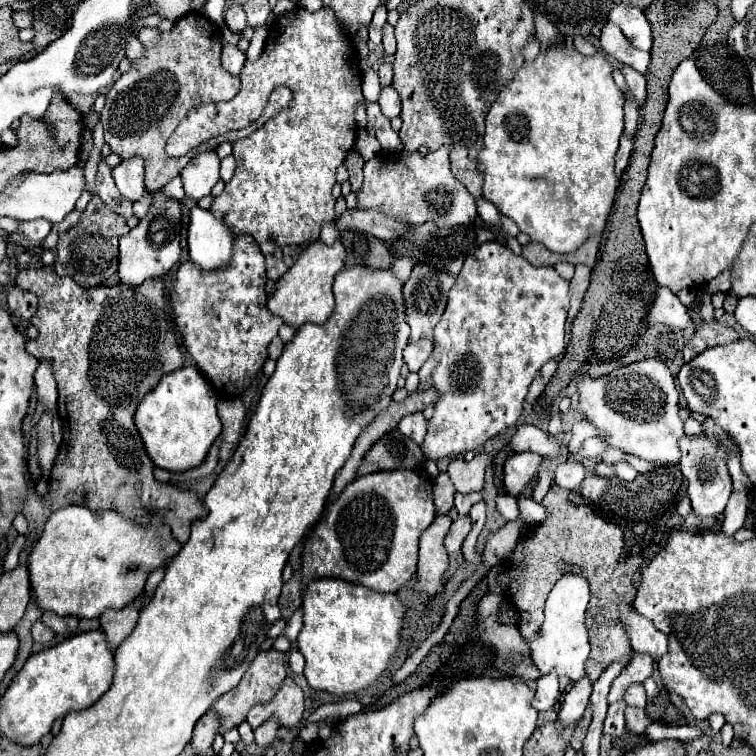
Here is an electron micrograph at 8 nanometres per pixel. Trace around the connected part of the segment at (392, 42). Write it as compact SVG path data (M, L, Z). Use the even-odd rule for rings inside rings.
M384 25L384 39L382 39L382 45L384 45L384 53L386 55L392 55L396 51L396 39L394 39L394 27L392 25Z

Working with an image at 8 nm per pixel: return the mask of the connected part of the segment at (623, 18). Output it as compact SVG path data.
M616 5L608 19L618 25L624 33L624 37L638 49L650 51L652 47L652 31L648 25L648 19L644 17L642 9L632 7L632 5Z

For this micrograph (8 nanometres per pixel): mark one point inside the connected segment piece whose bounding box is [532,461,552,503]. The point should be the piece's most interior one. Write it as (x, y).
(544, 481)

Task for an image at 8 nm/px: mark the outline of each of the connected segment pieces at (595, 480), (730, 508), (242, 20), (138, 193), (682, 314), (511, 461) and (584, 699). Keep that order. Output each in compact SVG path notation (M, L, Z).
M588 475L582 481L582 497L588 499L590 503L596 501L596 497L600 497L600 493L604 493L604 479L608 477L600 477L600 475Z
M732 493L730 501L724 509L724 523L722 523L722 533L734 535L746 521L748 513L748 497L742 493Z
M232 5L226 9L226 27L232 33L242 33L242 29L246 27L246 13L240 5Z
M132 157L122 161L112 169L114 181L118 191L128 199L128 201L138 201L146 193L144 189L144 161L140 157Z
M658 287L654 293L654 299L652 299L652 305L648 309L646 321L648 321L648 325L664 323L664 325L670 325L676 329L686 329L692 319L688 315L688 309L680 303L680 299L670 289Z
M514 453L504 461L504 489L508 495L520 495L538 471L542 457L536 453Z
M584 675L564 695L564 703L562 703L562 709L558 713L558 719L560 719L562 725L574 725L582 719L582 713L584 713L586 705L590 703L588 701L590 693L592 693L592 683L588 681L588 675Z

